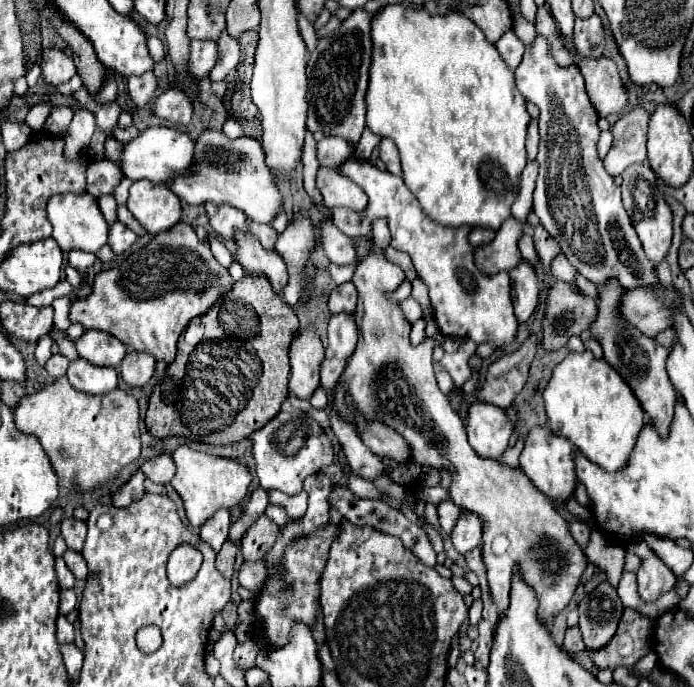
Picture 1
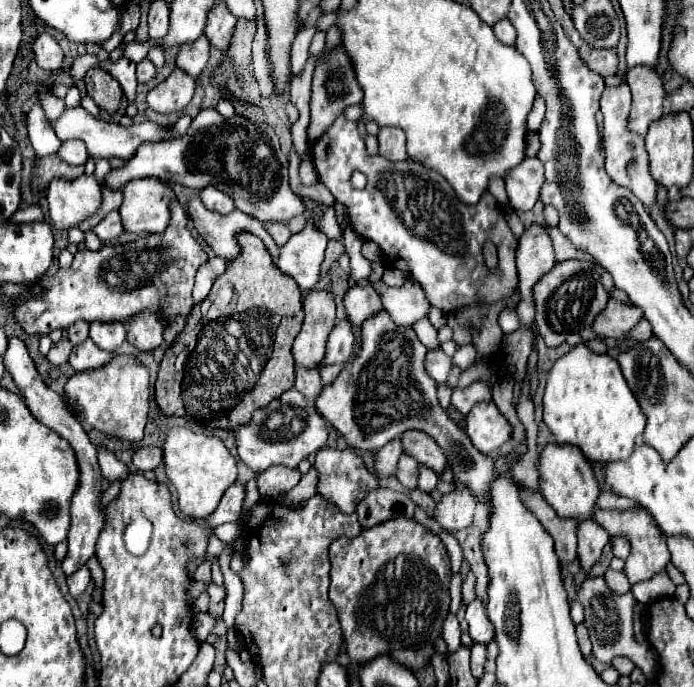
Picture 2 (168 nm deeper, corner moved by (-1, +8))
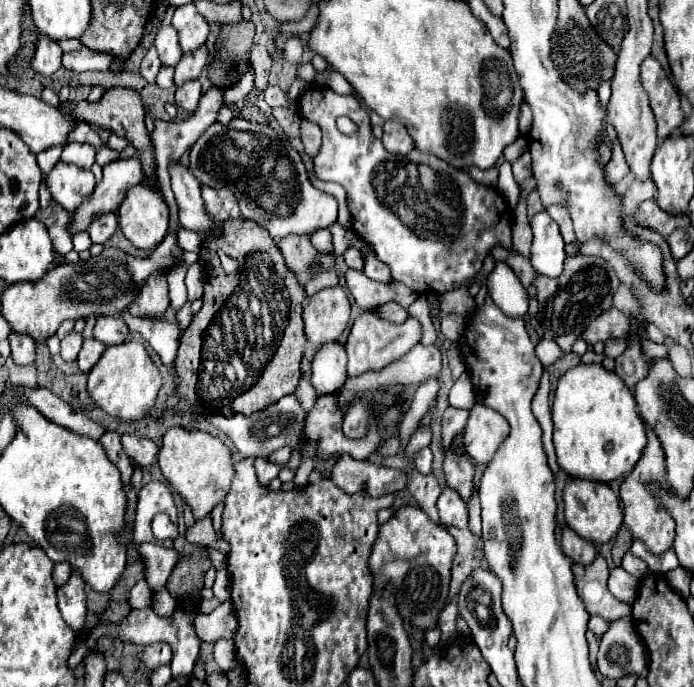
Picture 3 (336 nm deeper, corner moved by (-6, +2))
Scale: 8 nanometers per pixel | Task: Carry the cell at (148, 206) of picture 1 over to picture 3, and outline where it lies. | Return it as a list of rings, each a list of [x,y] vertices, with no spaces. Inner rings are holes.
[[[149,184],[127,190],[117,214],[121,232],[141,250],[153,250],[167,234],[169,208],[163,196]]]

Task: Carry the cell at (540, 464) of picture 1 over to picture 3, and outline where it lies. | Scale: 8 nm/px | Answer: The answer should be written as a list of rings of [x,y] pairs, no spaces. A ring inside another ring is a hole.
[[[567,478],[567,484],[563,488],[563,502],[565,502],[567,526],[573,532],[577,532],[581,538],[585,538],[593,544],[609,542],[621,526],[623,510],[617,502],[615,492],[609,488],[609,484],[589,482],[589,480],[581,480],[581,478]]]

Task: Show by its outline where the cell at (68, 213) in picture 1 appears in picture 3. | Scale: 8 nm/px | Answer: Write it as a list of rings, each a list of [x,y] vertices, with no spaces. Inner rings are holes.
[[[57,162],[55,168],[47,174],[47,184],[51,196],[63,204],[69,214],[73,214],[93,194],[95,176],[91,170]]]

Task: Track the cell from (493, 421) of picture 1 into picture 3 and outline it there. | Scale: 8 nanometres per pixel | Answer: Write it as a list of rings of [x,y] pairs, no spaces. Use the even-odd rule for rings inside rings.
[[[475,404],[465,426],[465,452],[475,462],[489,464],[507,434],[507,420],[499,412],[487,408],[485,404]]]

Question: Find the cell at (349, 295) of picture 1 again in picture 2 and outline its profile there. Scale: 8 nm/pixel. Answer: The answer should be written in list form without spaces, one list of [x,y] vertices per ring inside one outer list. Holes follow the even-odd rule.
[[[354,286],[354,288],[350,288],[344,296],[344,306],[346,306],[348,320],[354,326],[360,326],[370,316],[376,316],[378,312],[384,310],[378,292],[372,286],[364,286],[364,288]]]

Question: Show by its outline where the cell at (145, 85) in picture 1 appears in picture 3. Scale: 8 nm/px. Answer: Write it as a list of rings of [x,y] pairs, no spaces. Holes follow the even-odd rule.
[[[151,48],[151,50],[147,52],[147,56],[143,58],[143,62],[141,62],[141,76],[143,76],[147,82],[155,82],[155,76],[157,76],[159,68],[161,68],[161,62],[159,62],[159,58],[157,58],[155,48]]]

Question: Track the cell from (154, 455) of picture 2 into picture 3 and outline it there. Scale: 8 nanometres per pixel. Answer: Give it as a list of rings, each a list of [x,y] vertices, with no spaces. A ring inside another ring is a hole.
[[[125,434],[125,436],[121,438],[121,442],[123,442],[123,448],[125,448],[125,452],[129,454],[129,458],[131,458],[135,464],[139,464],[141,468],[151,466],[151,464],[157,460],[159,446],[157,446],[153,440]]]

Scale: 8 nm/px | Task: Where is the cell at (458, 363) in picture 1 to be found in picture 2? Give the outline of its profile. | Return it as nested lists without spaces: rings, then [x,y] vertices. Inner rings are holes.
[[[428,350],[426,354],[426,372],[428,376],[436,382],[436,384],[442,384],[446,382],[450,370],[452,370],[452,358],[446,356],[442,350]]]

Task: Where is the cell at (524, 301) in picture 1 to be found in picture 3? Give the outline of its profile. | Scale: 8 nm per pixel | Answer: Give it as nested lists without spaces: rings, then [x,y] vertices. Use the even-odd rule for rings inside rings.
[[[539,212],[531,220],[533,228],[533,248],[531,264],[537,274],[559,276],[565,262],[565,242],[561,238],[559,226],[549,218],[547,212]]]

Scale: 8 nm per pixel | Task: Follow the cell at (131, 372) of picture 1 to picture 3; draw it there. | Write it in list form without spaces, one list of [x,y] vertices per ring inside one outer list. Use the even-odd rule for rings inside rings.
[[[155,274],[155,278],[151,278],[147,286],[143,286],[143,294],[139,294],[139,298],[135,298],[135,302],[131,304],[129,314],[161,320],[169,306],[167,292],[167,278],[159,278],[159,274]]]

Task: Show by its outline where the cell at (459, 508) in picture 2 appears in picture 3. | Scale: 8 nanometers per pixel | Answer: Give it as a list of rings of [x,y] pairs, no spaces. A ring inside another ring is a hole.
[[[447,488],[441,492],[437,500],[439,516],[443,526],[455,526],[455,528],[467,528],[469,526],[469,514],[467,514],[467,504],[461,500],[461,496]]]

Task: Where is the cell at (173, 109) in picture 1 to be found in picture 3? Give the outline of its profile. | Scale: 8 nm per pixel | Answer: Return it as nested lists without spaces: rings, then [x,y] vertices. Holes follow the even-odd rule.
[[[191,80],[185,82],[183,86],[177,88],[175,92],[175,104],[187,112],[195,112],[197,104],[201,98],[201,82],[199,80]]]

